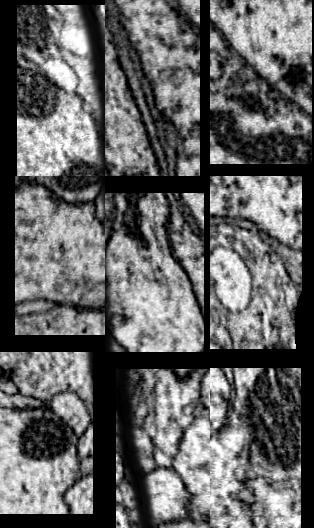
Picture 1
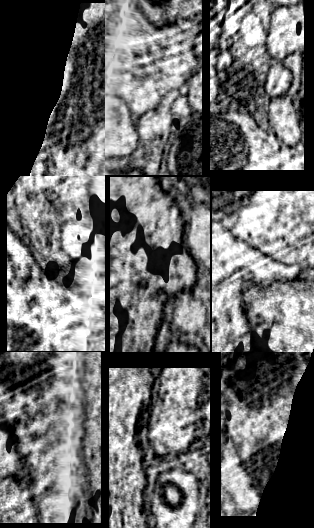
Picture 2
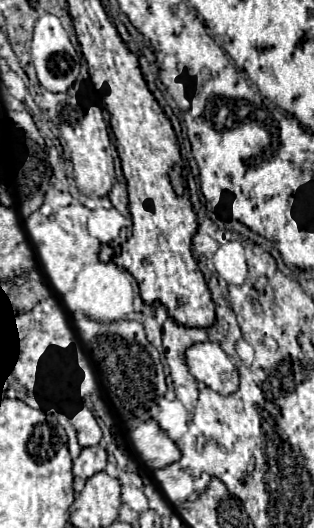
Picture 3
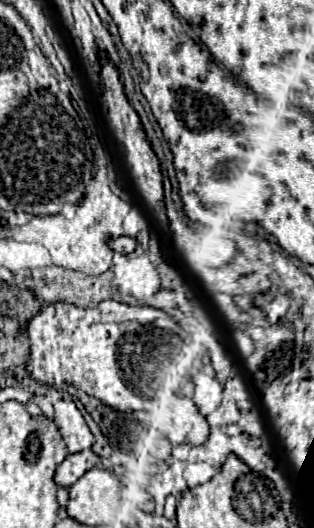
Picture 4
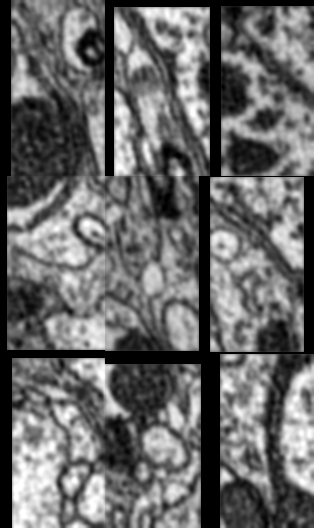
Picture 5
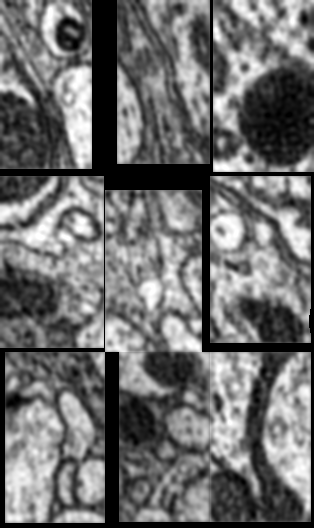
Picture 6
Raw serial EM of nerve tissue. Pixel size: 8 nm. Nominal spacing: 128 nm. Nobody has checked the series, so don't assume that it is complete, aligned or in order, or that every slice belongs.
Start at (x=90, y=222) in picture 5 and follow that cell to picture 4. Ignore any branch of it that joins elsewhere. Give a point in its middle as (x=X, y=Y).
(x=127, y=246)

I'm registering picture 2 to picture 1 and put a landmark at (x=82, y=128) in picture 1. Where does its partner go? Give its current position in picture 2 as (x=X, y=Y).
(x=237, y=418)

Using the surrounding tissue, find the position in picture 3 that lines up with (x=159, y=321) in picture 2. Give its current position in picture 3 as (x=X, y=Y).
(x=135, y=214)

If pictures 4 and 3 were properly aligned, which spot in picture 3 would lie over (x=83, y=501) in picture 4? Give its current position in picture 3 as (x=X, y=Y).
(x=91, y=498)

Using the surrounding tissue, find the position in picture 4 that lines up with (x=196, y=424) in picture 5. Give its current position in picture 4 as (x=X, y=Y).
(x=230, y=399)

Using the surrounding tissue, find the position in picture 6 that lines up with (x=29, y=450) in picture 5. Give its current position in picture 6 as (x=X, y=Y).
(x=22, y=440)

